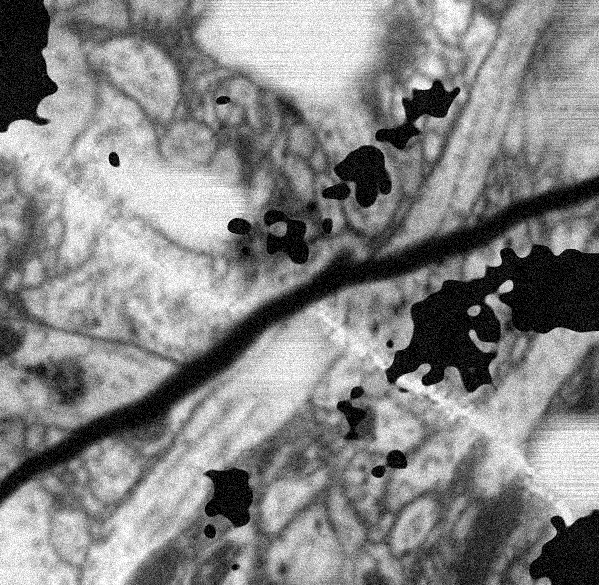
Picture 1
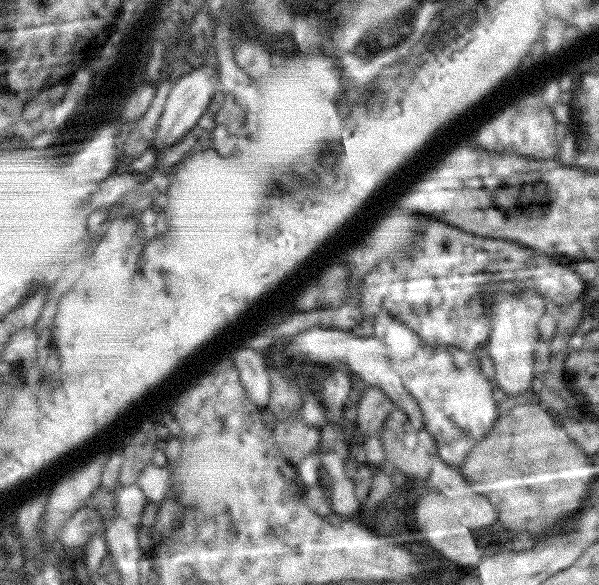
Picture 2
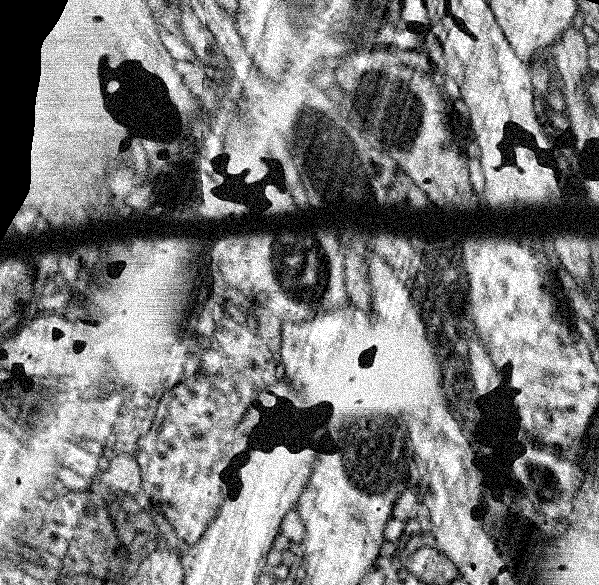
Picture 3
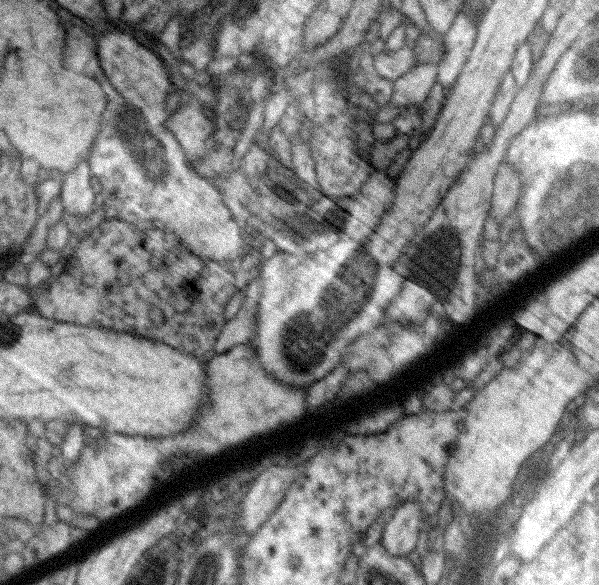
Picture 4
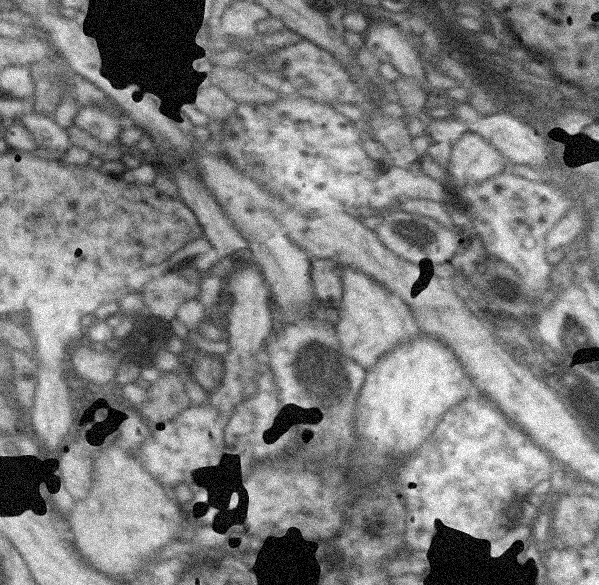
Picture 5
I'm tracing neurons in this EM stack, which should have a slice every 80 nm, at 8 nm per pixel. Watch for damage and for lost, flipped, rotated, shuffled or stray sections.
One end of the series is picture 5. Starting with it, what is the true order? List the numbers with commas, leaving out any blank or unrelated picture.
5, 2, 1, 4, 3

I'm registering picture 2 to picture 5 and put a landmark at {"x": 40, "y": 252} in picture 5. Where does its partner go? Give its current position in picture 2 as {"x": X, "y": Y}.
{"x": 240, "y": 524}

